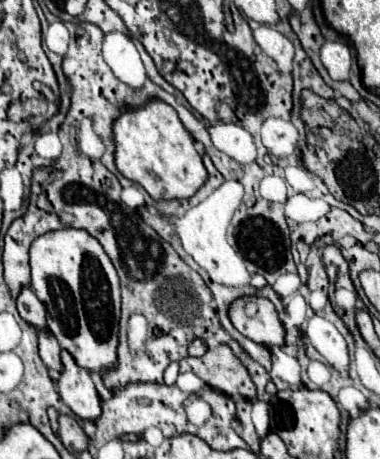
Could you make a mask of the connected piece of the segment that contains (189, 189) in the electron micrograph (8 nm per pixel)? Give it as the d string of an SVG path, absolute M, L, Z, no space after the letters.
M160 98L148 100L140 108L124 110L114 122L114 162L120 174L140 184L154 200L190 198L206 182L206 168L194 148L190 132L180 122L176 110Z

